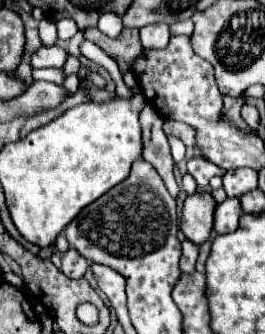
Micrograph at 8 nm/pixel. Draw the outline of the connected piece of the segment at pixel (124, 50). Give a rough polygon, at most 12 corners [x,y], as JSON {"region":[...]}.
{"region":[[98,28],[84,38],[120,62],[130,62],[142,50],[138,30],[124,28],[108,38]]}

